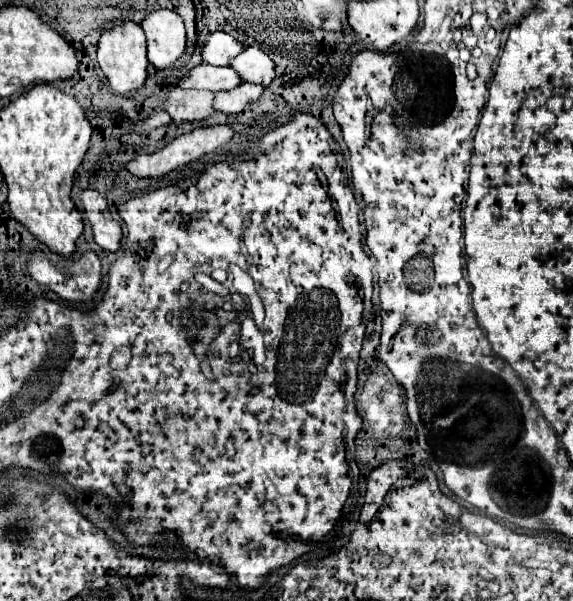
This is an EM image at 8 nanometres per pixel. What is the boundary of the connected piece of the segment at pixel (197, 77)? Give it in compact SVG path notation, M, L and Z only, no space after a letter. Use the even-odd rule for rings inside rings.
M197 64L191 68L187 78L181 78L177 86L181 88L195 88L195 90L211 90L211 92L227 92L243 84L243 78L229 66L217 68L211 64Z

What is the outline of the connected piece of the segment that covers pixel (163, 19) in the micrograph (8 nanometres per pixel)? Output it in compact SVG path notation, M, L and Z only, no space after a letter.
M165 8L151 12L141 28L147 34L147 58L157 70L171 68L185 54L187 38L179 14Z

